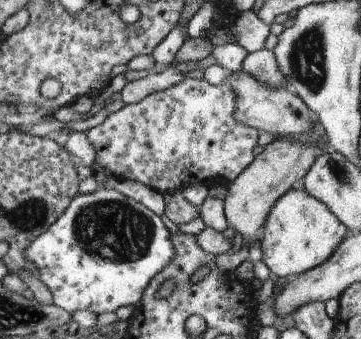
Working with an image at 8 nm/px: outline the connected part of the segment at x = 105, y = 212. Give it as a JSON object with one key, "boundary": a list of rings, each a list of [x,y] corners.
{"boundary":[[[98,185],[92,193],[73,197],[61,216],[27,244],[23,258],[37,269],[39,280],[51,294],[52,304],[70,315],[77,310],[88,310],[98,315],[115,312],[119,306],[137,306],[149,280],[173,258],[173,246],[168,234],[160,216],[143,204],[114,189]]]}

